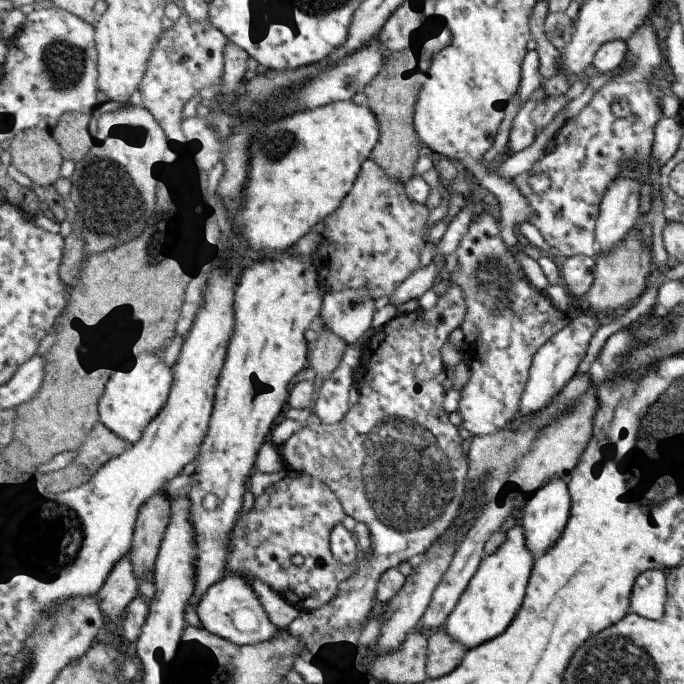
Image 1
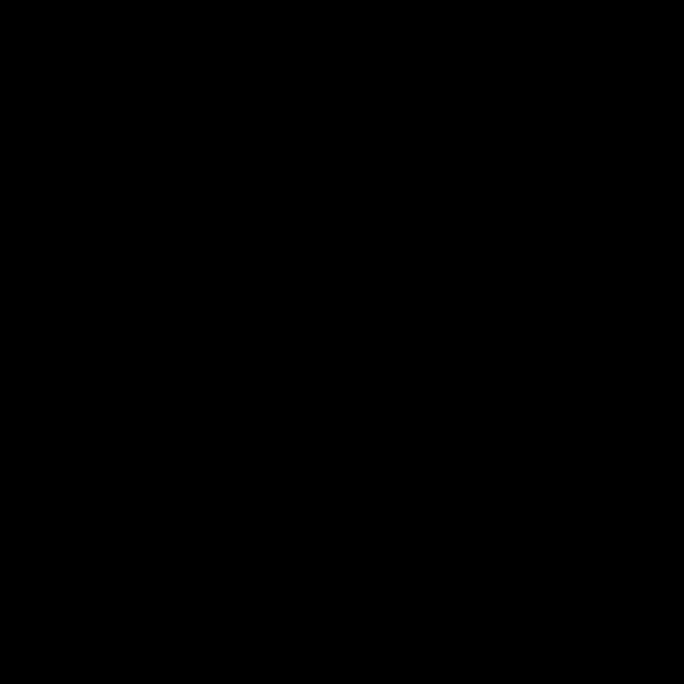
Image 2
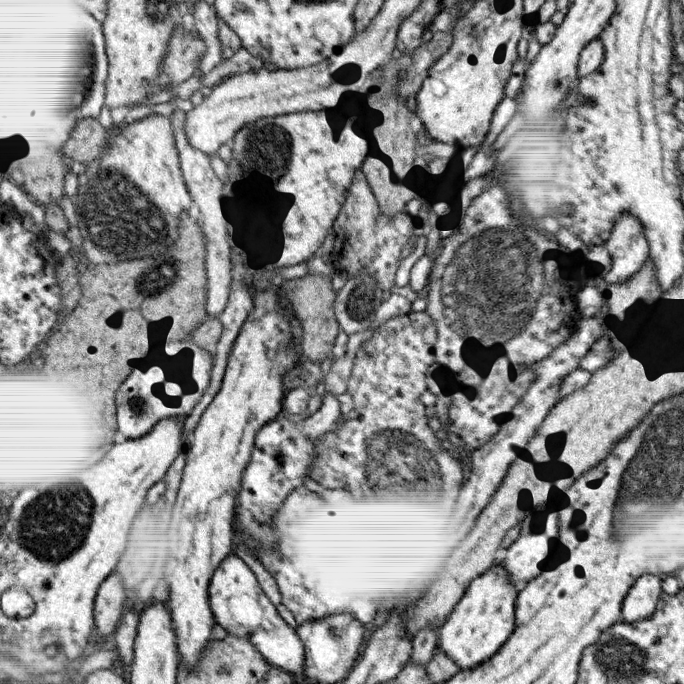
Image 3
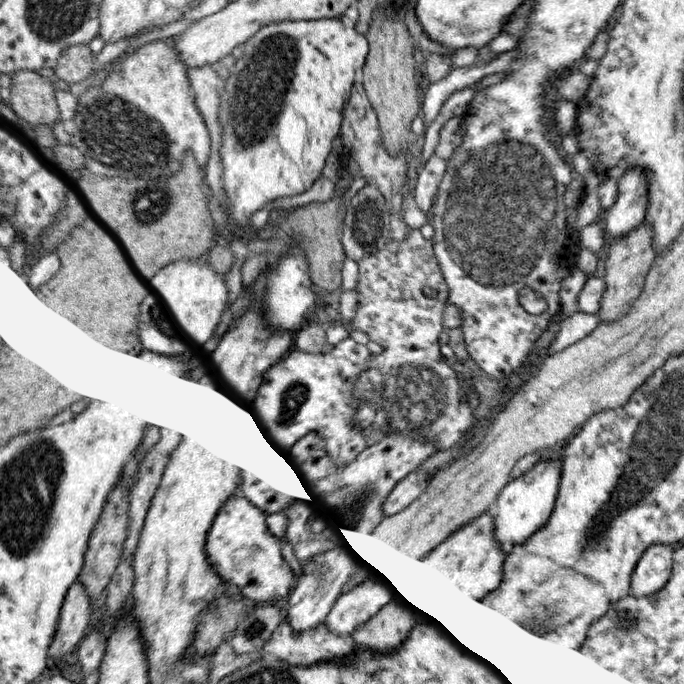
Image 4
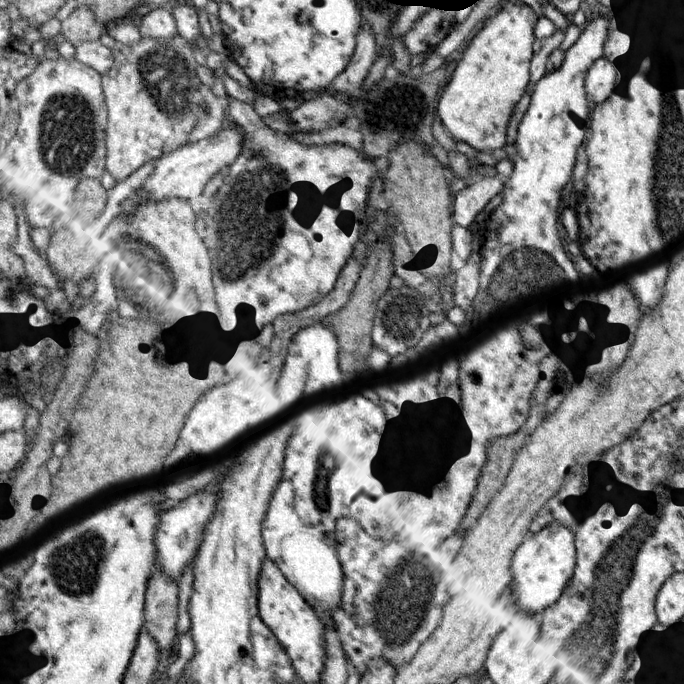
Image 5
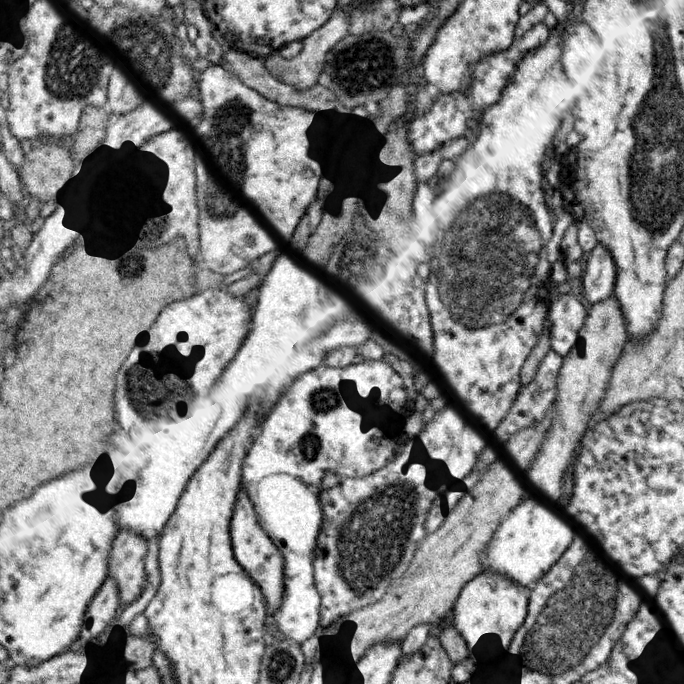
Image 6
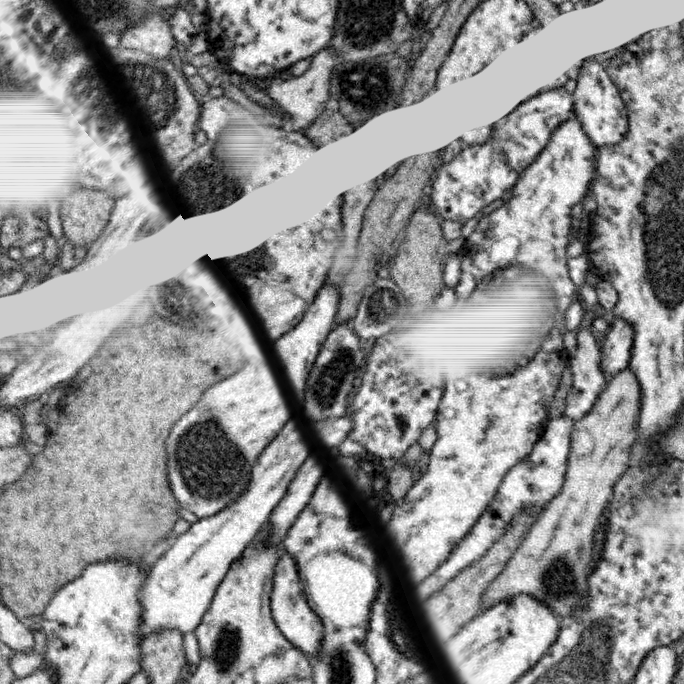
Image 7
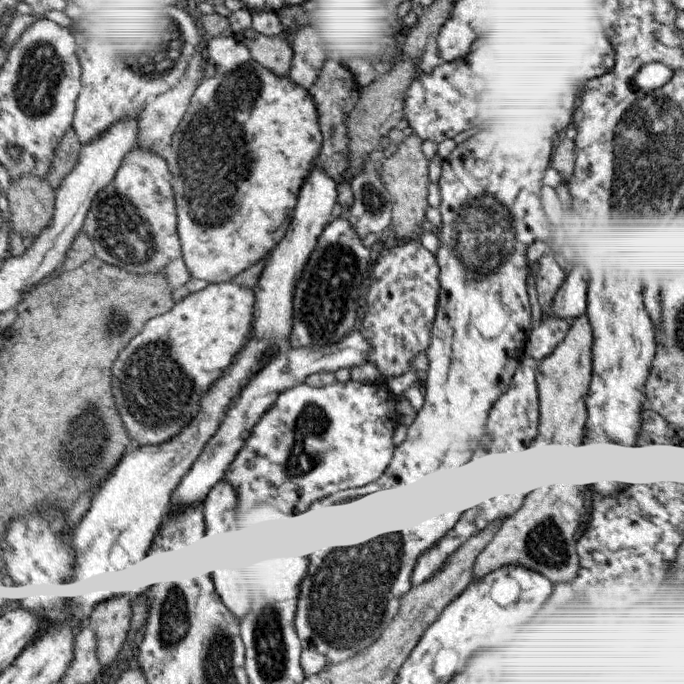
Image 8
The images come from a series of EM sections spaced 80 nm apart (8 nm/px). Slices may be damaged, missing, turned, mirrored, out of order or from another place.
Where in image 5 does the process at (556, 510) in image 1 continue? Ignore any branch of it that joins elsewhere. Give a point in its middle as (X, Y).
(541, 567)

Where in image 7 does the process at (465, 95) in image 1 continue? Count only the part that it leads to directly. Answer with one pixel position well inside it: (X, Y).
(493, 32)

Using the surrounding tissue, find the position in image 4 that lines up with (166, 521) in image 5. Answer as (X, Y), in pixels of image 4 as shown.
(125, 446)

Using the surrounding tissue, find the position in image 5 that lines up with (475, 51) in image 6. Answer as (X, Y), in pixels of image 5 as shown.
(494, 89)

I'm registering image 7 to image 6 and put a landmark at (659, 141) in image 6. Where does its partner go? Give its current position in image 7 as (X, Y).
(677, 205)

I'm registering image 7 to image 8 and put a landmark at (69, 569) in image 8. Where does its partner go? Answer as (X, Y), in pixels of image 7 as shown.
(114, 627)

